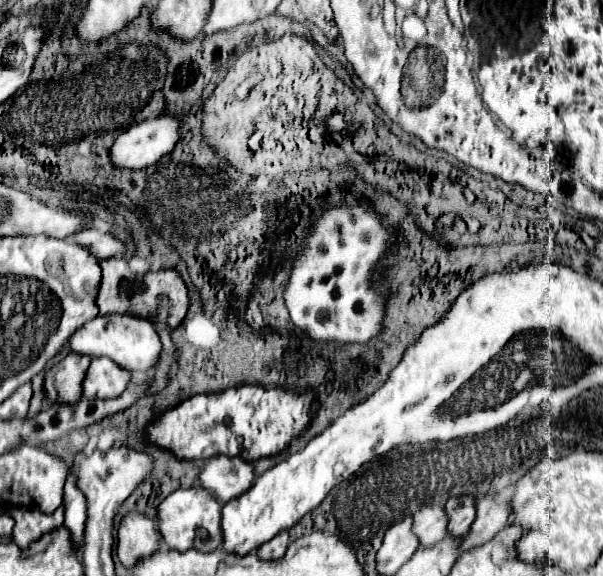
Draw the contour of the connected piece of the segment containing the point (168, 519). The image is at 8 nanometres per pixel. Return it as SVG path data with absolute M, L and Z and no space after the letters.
M200 485L178 489L172 495L168 495L158 505L158 515L160 515L162 539L172 549L178 549L178 551L196 549L202 553L210 553L222 545L222 527L220 527L222 505L210 491L200 489Z

